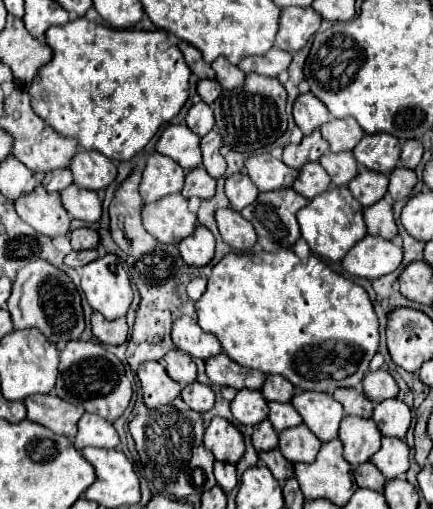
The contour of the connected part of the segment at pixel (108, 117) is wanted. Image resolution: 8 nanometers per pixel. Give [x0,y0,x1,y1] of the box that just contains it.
[29,17,191,161]

